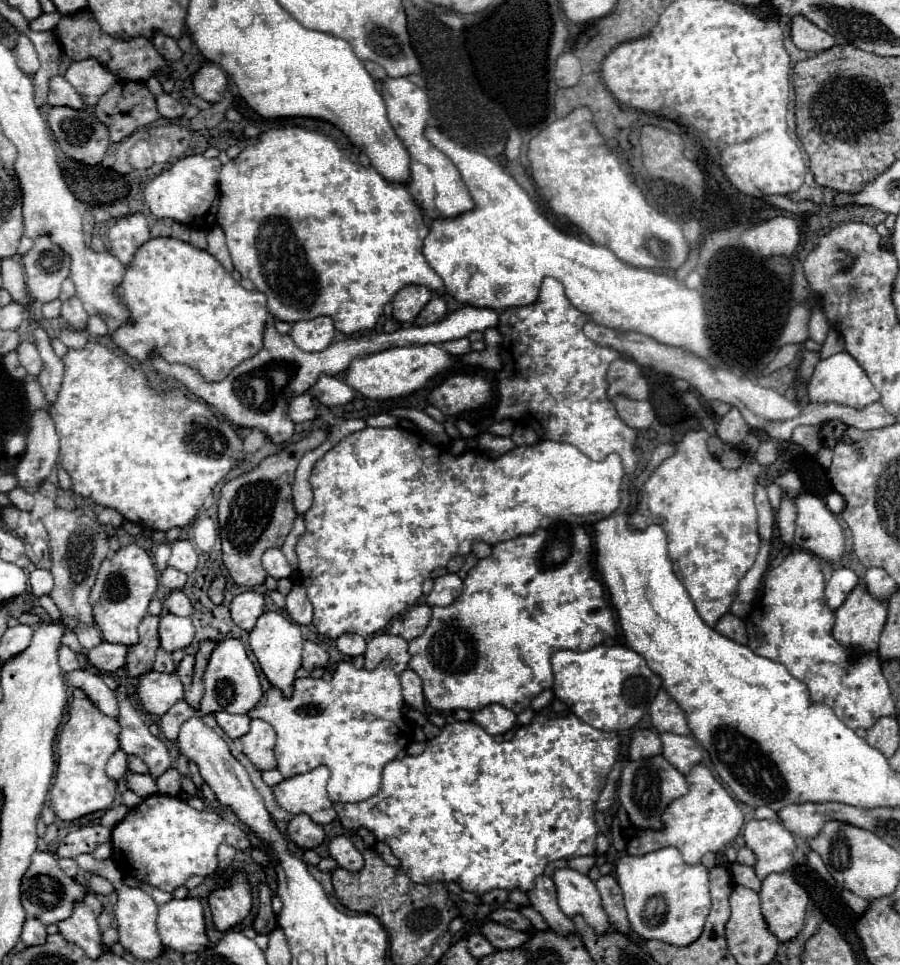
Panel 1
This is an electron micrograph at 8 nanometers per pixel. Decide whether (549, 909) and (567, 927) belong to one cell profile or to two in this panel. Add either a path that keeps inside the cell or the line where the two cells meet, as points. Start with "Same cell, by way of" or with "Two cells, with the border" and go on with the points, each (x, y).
Same cell, by way of (558, 919)

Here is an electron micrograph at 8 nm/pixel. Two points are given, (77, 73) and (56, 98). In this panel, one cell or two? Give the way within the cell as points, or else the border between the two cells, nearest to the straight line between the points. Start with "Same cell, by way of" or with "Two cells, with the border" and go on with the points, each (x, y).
Two cells, with the border (62, 73), (66, 81), (78, 92), (87, 108)

